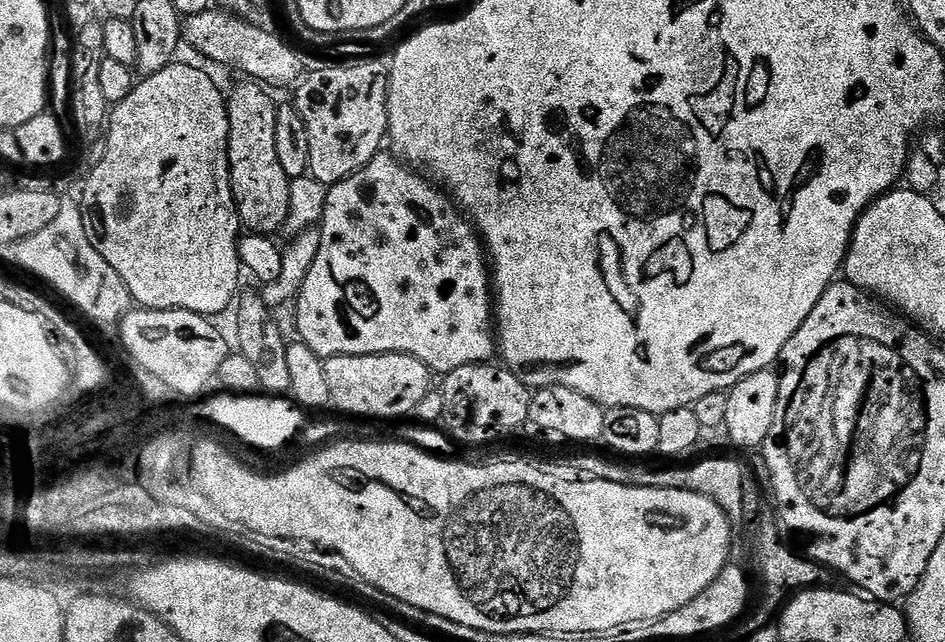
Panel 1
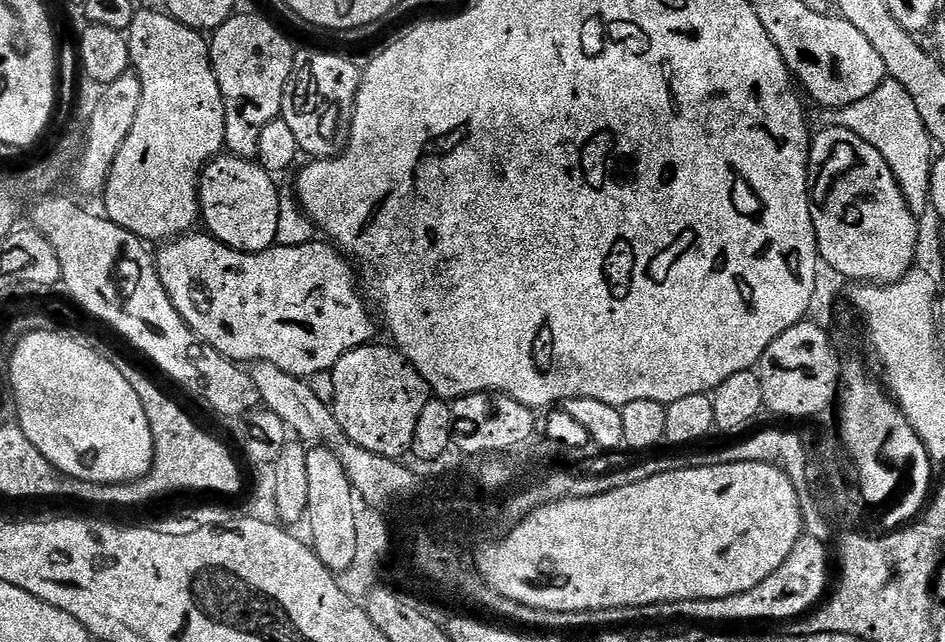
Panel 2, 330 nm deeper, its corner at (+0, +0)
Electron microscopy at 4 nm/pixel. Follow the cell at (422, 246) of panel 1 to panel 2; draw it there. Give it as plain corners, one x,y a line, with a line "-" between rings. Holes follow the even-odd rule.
185,234
167,241
161,247
164,249
155,253
156,269
162,278
162,286
166,286
166,294
170,294
170,302
174,302
178,314
195,330
196,335
208,342
211,347
216,347
227,360
273,363
274,366
278,366
278,370
286,370
286,374
311,378
320,371
331,372
332,367
338,362
338,358
342,358
342,354
362,347
363,344
369,343
375,337
372,336
376,332
375,326
372,325
372,316
368,313
368,308
364,305
359,290
356,289
356,272
351,268
353,265
350,263
349,257
331,243
311,242
296,246
273,246
267,248
265,252
236,252
220,240
214,239
210,234
196,235

